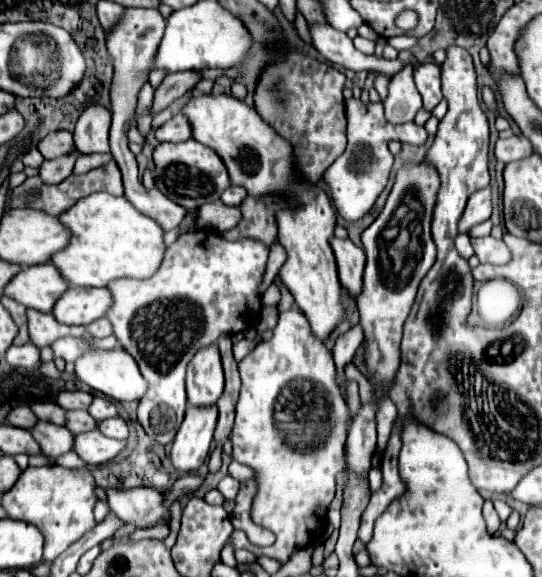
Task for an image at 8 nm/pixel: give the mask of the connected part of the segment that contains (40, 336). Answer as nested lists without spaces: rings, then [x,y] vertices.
[[[28,308],[28,332],[30,332],[30,342],[36,348],[50,346],[54,340],[62,336],[82,336],[86,332],[84,326],[62,326],[52,314],[44,314],[38,310]]]

